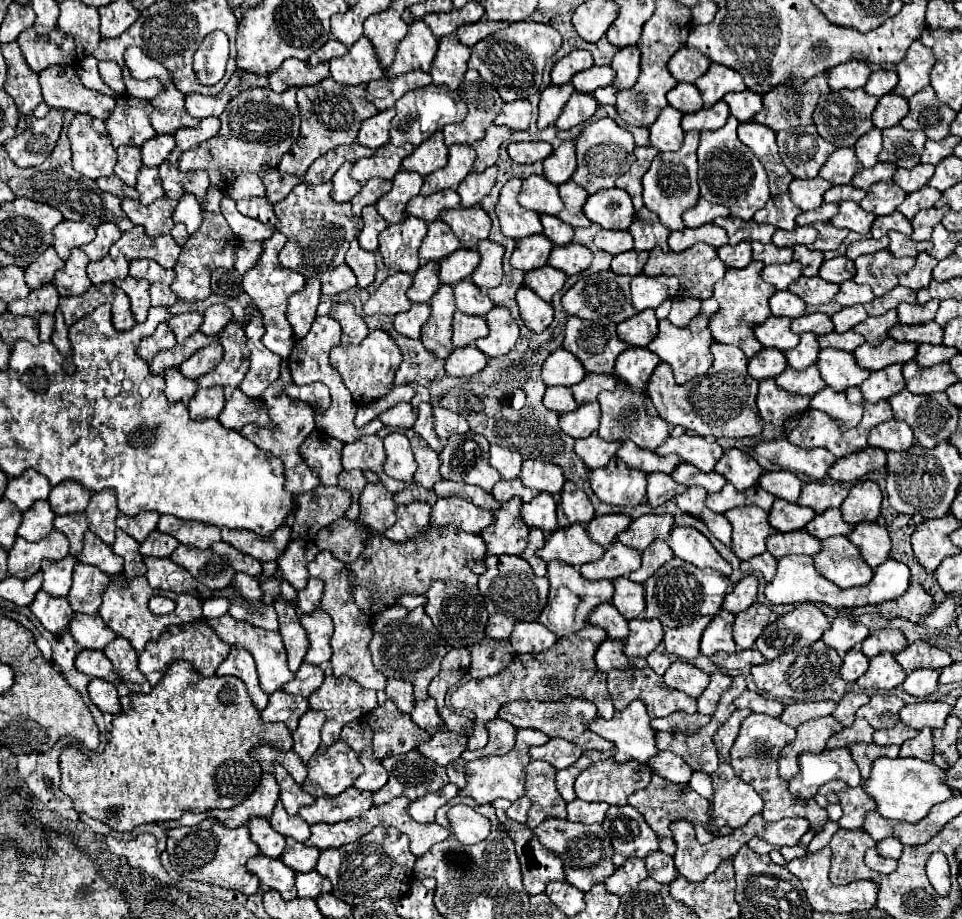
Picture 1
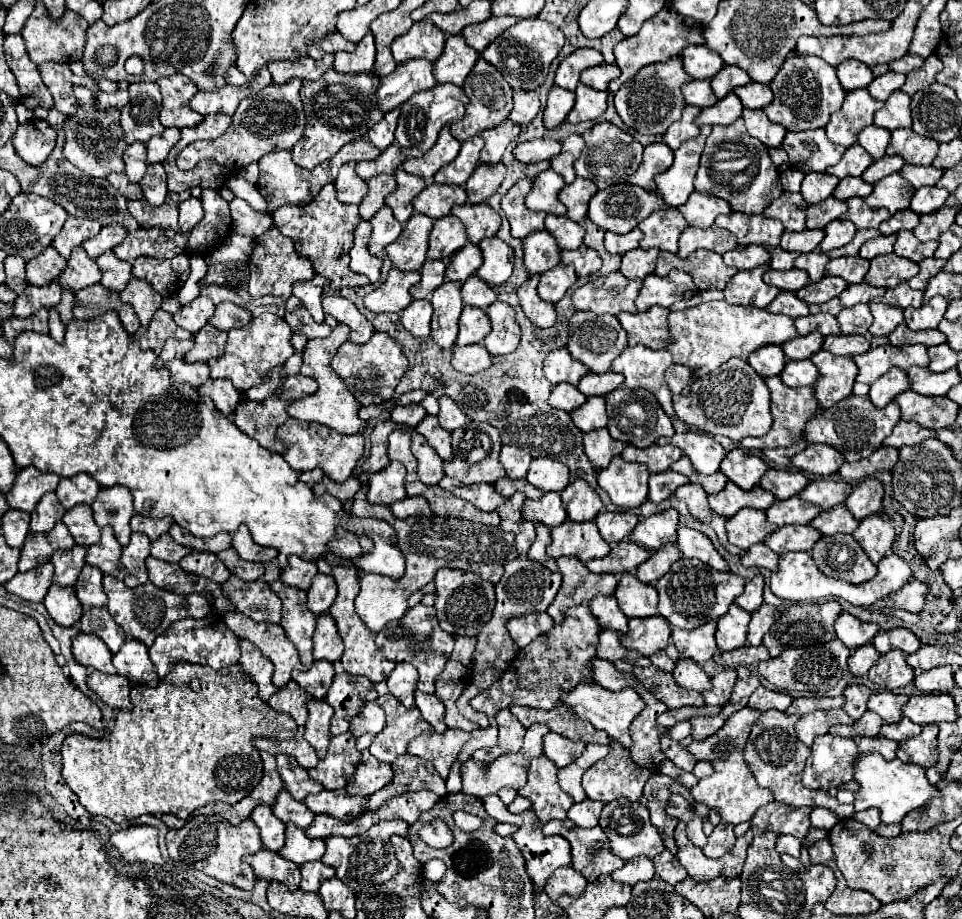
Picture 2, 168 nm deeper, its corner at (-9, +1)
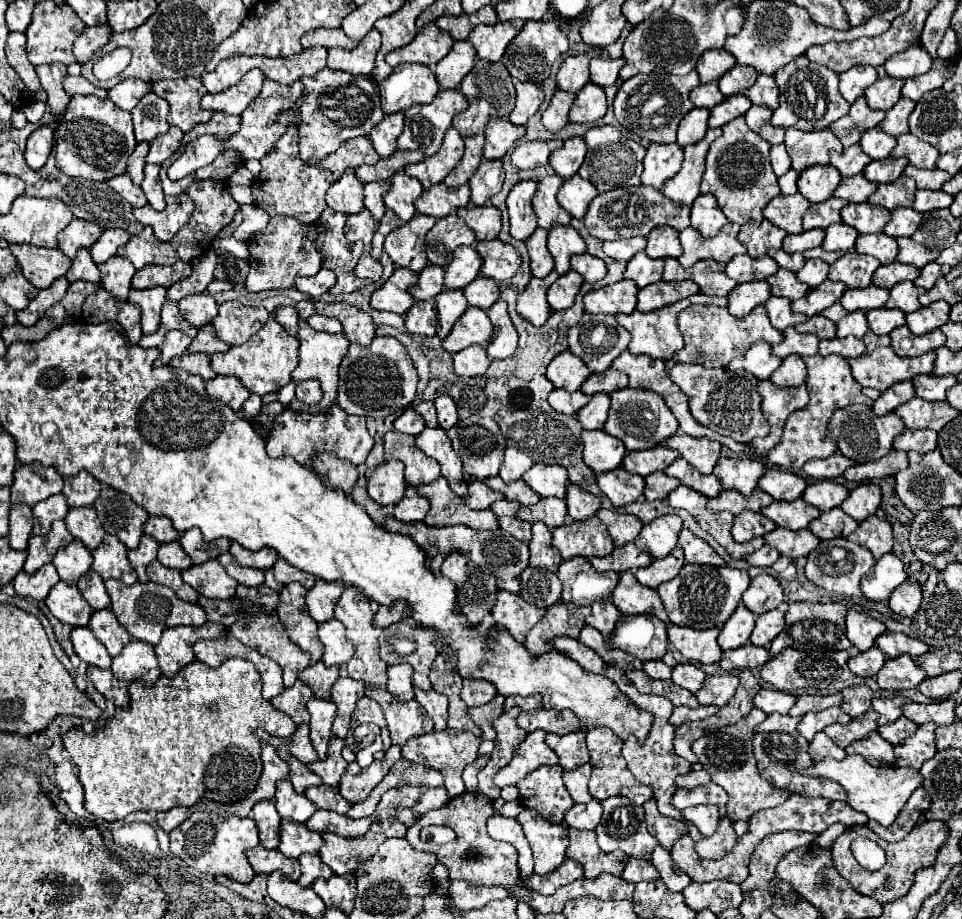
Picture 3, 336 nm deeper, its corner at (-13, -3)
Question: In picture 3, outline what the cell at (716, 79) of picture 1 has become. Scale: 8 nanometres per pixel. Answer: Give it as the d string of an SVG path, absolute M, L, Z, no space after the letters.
M736 65L732 67L720 81L718 81L718 87L720 87L720 93L724 97L730 97L730 95L736 95L740 91L744 91L746 87L754 85L758 73L750 67L742 67L742 65Z

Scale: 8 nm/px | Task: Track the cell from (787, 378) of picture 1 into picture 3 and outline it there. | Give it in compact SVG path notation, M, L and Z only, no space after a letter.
M788 355L782 365L772 373L770 381L778 387L798 387L806 383L806 365L798 355Z

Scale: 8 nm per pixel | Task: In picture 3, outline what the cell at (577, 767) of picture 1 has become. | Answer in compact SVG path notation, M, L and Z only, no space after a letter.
M590 763L578 767L576 771L562 773L564 785L566 785L566 789L570 791L574 803L588 803L588 801L592 799L592 795L588 793L588 779L590 779L590 773L592 773L592 765L590 765Z

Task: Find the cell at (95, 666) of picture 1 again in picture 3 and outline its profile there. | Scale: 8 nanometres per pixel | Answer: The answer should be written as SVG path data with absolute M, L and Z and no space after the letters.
M76 627L72 631L72 643L74 643L76 655L82 661L100 669L110 669L112 657L106 653L106 647L102 645L102 641L98 641L88 627Z

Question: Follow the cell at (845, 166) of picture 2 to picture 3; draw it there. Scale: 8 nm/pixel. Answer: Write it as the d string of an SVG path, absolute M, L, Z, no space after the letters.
M860 145L848 147L844 149L844 153L830 153L830 165L836 167L844 177L860 175L870 161L872 159L862 151Z

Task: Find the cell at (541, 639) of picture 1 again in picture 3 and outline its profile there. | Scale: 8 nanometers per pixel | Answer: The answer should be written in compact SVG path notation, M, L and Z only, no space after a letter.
M498 591L498 601L492 609L494 621L506 629L518 643L526 641L526 633L546 615L544 609L522 601L518 595Z

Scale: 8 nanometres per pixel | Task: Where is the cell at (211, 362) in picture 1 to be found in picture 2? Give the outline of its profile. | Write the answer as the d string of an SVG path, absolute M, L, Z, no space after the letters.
M206 325L194 335L194 347L186 353L186 361L194 363L220 357L224 353L224 345L226 345L226 331L216 329L214 325Z

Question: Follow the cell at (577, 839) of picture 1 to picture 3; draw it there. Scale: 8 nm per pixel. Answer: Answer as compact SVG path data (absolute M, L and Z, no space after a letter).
M568 829L570 845L566 855L584 867L586 879L596 879L600 873L620 875L626 867L628 855L622 851L604 853L596 843L596 833L588 830Z

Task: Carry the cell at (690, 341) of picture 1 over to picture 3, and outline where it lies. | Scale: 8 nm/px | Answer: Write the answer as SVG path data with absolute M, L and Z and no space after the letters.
M690 305L678 315L678 329L684 335L684 349L680 349L672 361L674 363L698 363L706 369L720 369L730 365L734 359L742 357L750 345L758 341L766 341L770 345L782 343L784 333L770 325L766 317L766 309L754 307L752 313L746 317L734 317L728 313L726 307L704 307L704 305Z

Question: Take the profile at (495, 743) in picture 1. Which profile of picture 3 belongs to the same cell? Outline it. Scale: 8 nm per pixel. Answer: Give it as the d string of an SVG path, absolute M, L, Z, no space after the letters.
M512 707L510 711L504 711L496 721L494 721L494 729L496 729L496 747L486 763L486 767L478 773L478 781L480 783L492 783L494 775L512 761L514 751L518 749L518 745L526 739L526 731L520 729L516 725L516 717L518 717L518 709Z

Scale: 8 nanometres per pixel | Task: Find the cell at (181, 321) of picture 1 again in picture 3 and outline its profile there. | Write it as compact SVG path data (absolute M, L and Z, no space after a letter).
M198 293L198 295L190 295L190 297L182 299L178 303L178 309L180 309L182 317L190 325L194 325L196 329L200 329L202 325L210 323L212 317L218 313L216 301L210 295L206 295L206 293Z

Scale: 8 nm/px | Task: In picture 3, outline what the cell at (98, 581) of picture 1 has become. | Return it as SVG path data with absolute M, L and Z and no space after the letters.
M88 571L84 577L80 577L78 589L94 611L110 607L110 597L108 597L108 593L104 589L104 581L102 581L102 577L98 577L98 573Z

